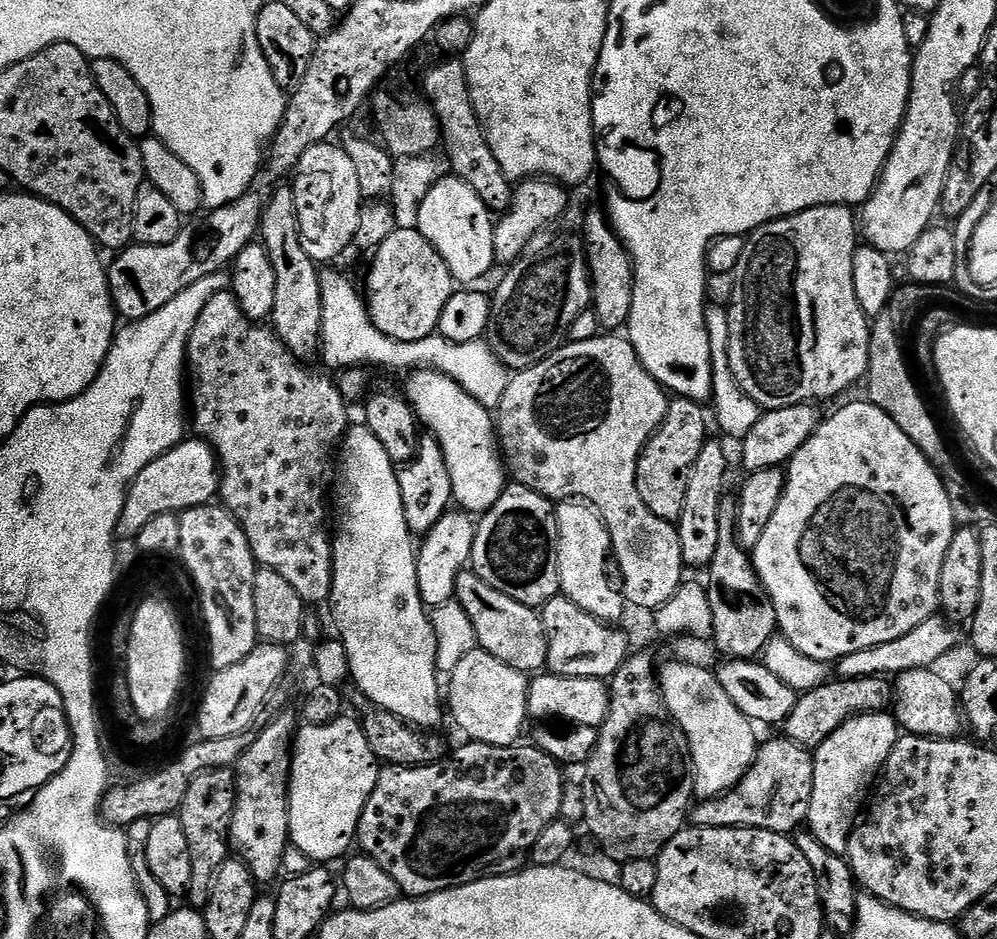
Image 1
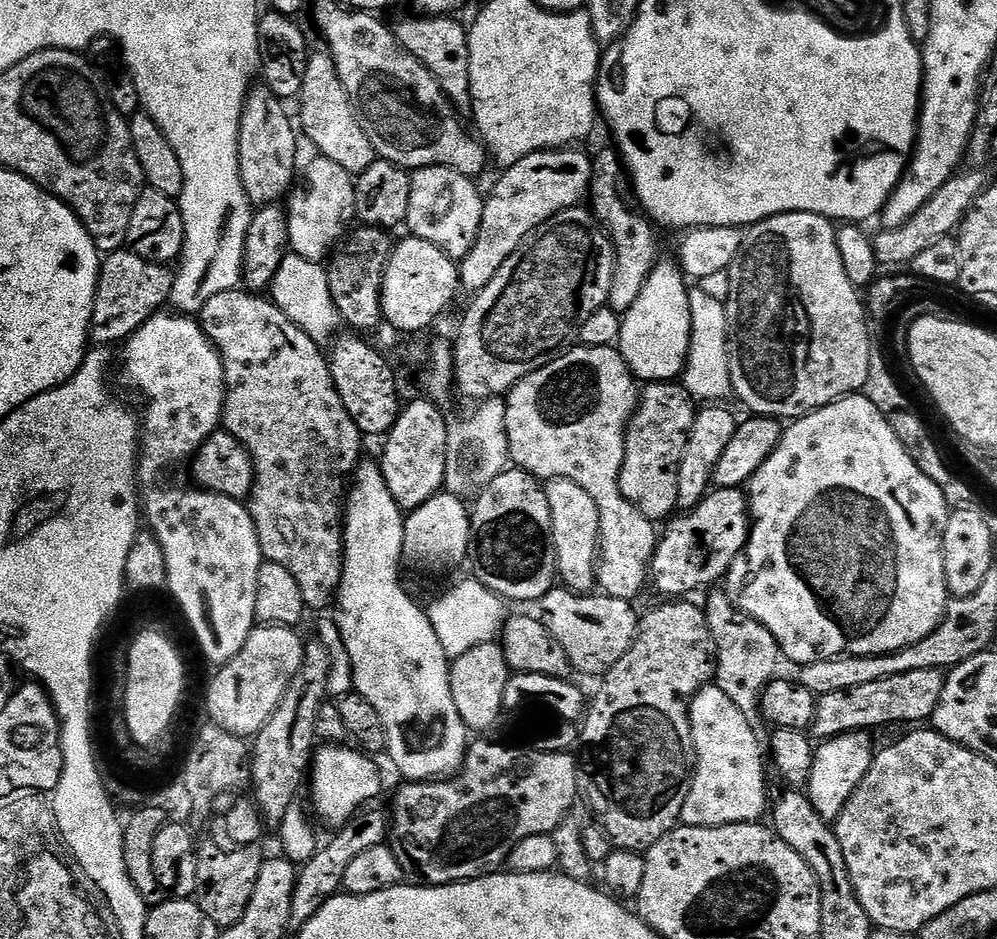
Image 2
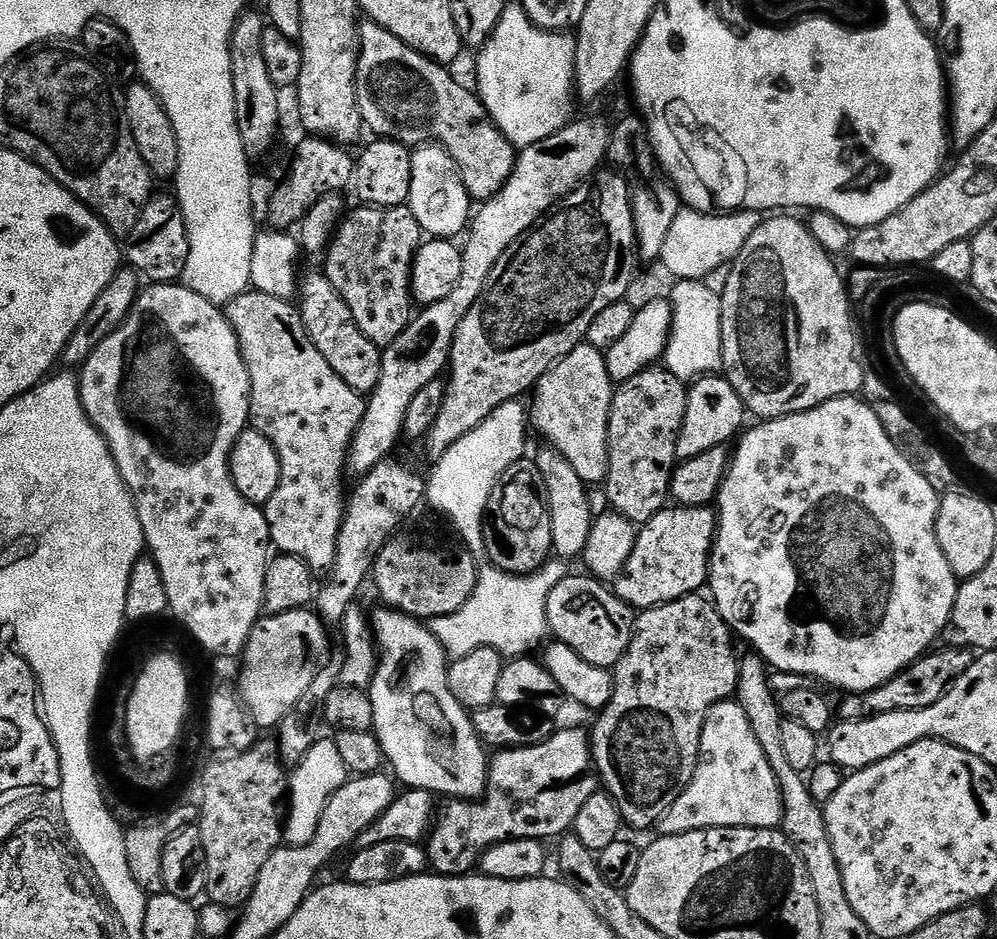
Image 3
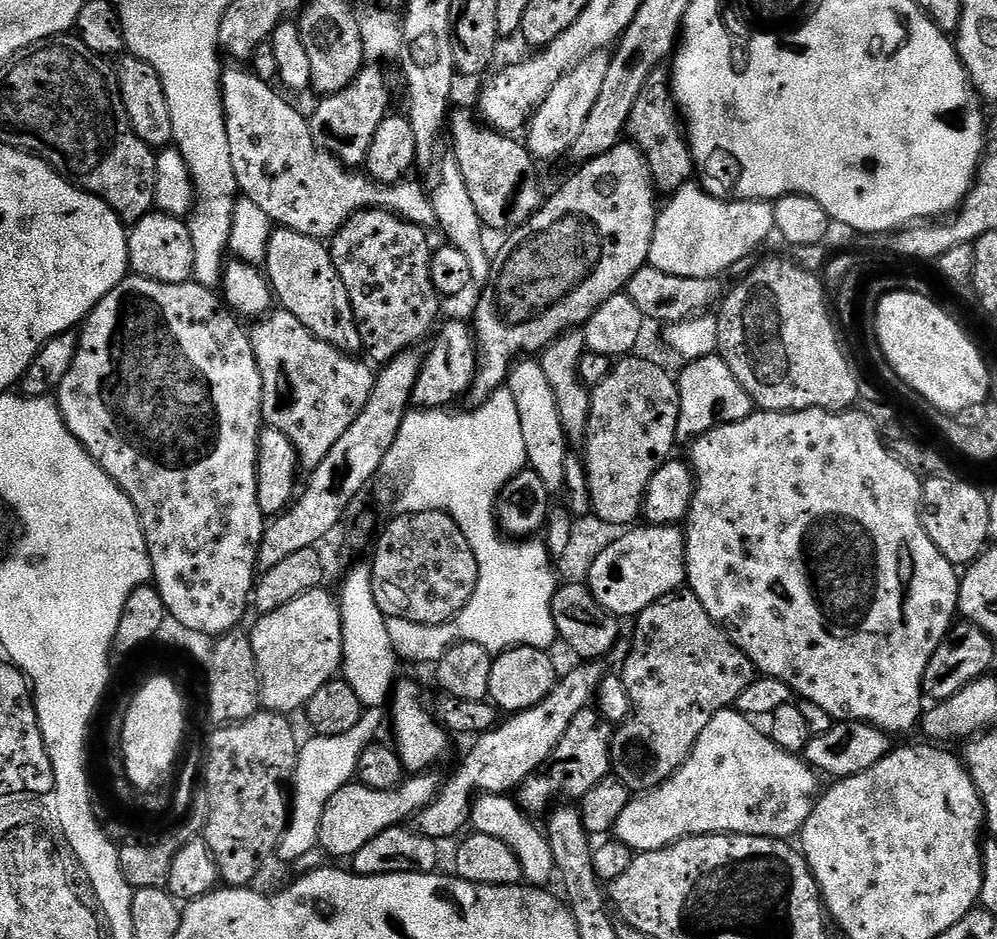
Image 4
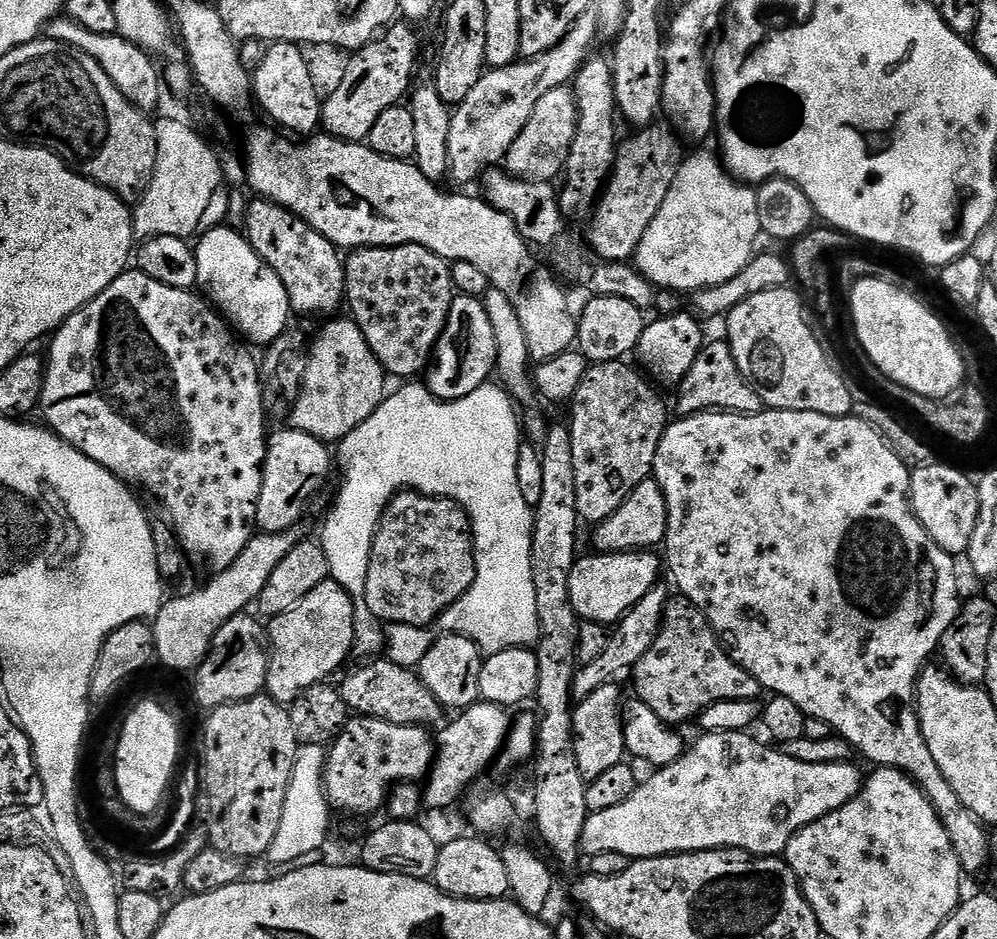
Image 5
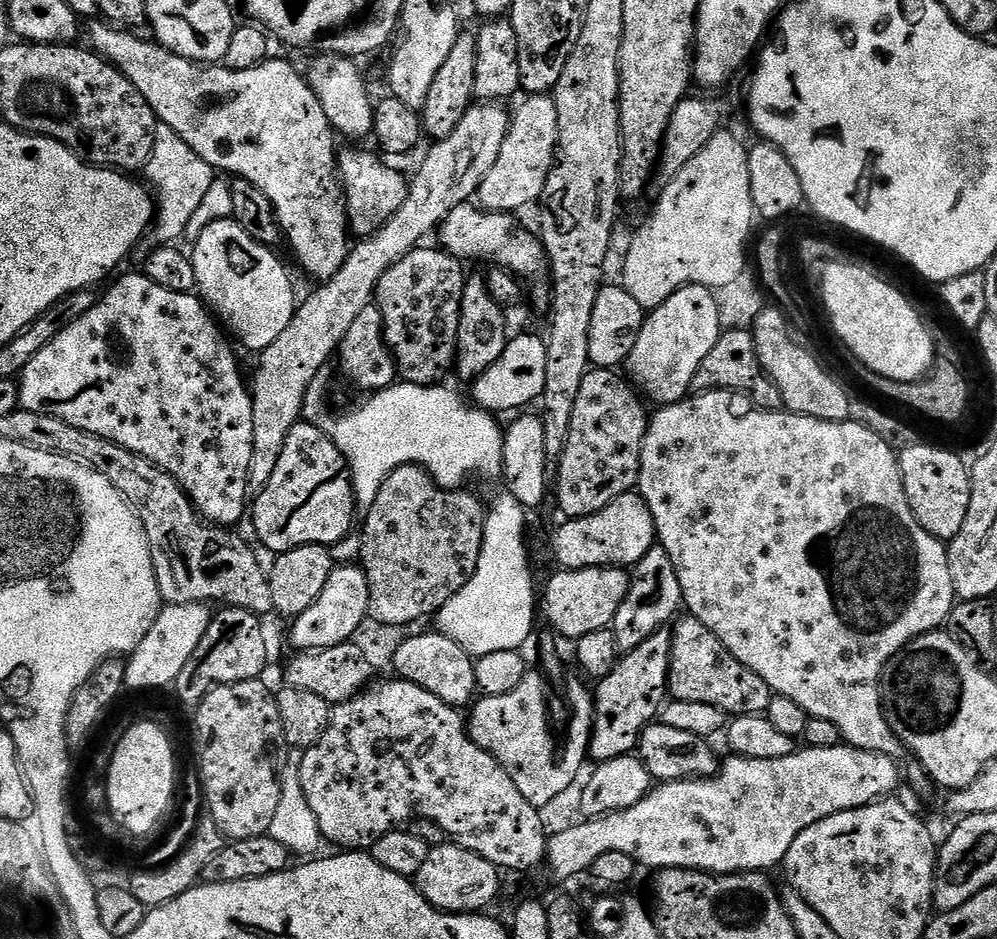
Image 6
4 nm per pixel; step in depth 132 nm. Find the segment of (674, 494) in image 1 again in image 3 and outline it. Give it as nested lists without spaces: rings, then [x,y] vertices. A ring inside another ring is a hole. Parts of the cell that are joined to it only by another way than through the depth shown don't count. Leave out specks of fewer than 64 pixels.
[[[653,366],[634,374],[625,384],[612,393],[610,418],[608,419],[608,477],[602,491],[608,495],[607,507],[637,526],[643,526],[666,507],[672,491],[672,473],[678,463],[678,434],[682,430],[682,418],[686,418],[688,388],[685,381],[674,378],[667,368]]]

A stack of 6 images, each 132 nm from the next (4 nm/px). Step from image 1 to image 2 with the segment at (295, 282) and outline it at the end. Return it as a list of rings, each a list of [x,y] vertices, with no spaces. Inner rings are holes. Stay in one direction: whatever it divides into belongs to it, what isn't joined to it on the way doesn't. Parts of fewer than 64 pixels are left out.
[[[263,82],[257,83],[248,90],[248,101],[244,104],[238,134],[238,170],[242,178],[242,186],[253,205],[263,206],[283,201],[291,193],[294,181],[297,179],[298,128],[293,117],[292,120],[288,117],[288,108],[289,105]]]

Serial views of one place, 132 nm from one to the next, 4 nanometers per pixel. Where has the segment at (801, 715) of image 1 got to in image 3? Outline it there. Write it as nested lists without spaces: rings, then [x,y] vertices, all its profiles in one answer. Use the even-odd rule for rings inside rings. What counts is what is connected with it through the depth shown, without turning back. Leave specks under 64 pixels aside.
[[[937,647],[920,657],[915,664],[904,669],[890,682],[878,686],[873,692],[854,692],[843,697],[840,708],[838,704],[838,716],[840,720],[865,720],[878,714],[886,714],[894,710],[918,710],[926,706],[934,706],[942,694],[970,670],[970,666],[976,661],[977,653],[971,648]]]

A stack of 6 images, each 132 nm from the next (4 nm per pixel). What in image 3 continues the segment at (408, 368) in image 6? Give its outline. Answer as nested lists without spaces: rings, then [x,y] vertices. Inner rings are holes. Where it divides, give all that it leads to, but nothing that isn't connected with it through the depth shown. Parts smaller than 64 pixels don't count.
[[[356,206],[341,220],[323,257],[322,271],[330,286],[334,286],[342,302],[350,306],[350,314],[354,314],[358,330],[362,330],[362,334],[382,350],[388,348],[390,342],[394,342],[394,338],[398,338],[398,334],[413,322],[412,263],[421,243],[418,218],[414,218],[407,206]]]

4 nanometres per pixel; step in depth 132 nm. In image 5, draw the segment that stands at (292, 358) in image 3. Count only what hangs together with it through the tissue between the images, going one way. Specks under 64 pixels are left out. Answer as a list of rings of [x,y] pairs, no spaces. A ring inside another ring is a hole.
[[[351,318],[335,320],[328,322],[333,324],[325,326],[320,340],[313,344],[311,341],[310,351],[302,364],[304,392],[297,394],[290,420],[291,427],[325,442],[344,440],[346,434],[362,426],[362,422],[378,410],[386,395],[384,367],[374,358],[374,350],[366,346],[366,338],[362,338],[356,321]]]

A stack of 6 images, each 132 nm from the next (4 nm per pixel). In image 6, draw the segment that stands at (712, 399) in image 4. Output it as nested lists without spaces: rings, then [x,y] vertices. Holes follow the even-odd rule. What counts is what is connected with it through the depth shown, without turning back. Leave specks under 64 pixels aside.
[[[730,329],[721,331],[718,342],[714,342],[714,350],[706,354],[702,366],[698,366],[698,374],[694,374],[694,382],[691,386],[693,393],[701,392],[749,392],[752,395],[753,405],[758,406],[761,412],[778,412],[784,408],[784,399],[774,386],[769,376],[764,375],[760,367],[760,359],[754,346],[754,338],[749,329]]]

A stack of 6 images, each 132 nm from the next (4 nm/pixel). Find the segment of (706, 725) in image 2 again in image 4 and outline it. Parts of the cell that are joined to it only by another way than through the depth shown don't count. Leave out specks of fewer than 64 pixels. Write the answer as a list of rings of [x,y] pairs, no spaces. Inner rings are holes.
[[[735,710],[714,714],[710,726],[698,734],[698,742],[694,742],[683,766],[666,782],[629,799],[626,810],[622,810],[622,818],[616,823],[615,839],[637,853],[665,848],[687,836],[735,834],[782,841],[795,837],[806,818],[810,818],[818,799],[817,773],[799,755],[782,750],[767,731],[760,729],[759,732],[752,724],[755,723],[749,717]]]

